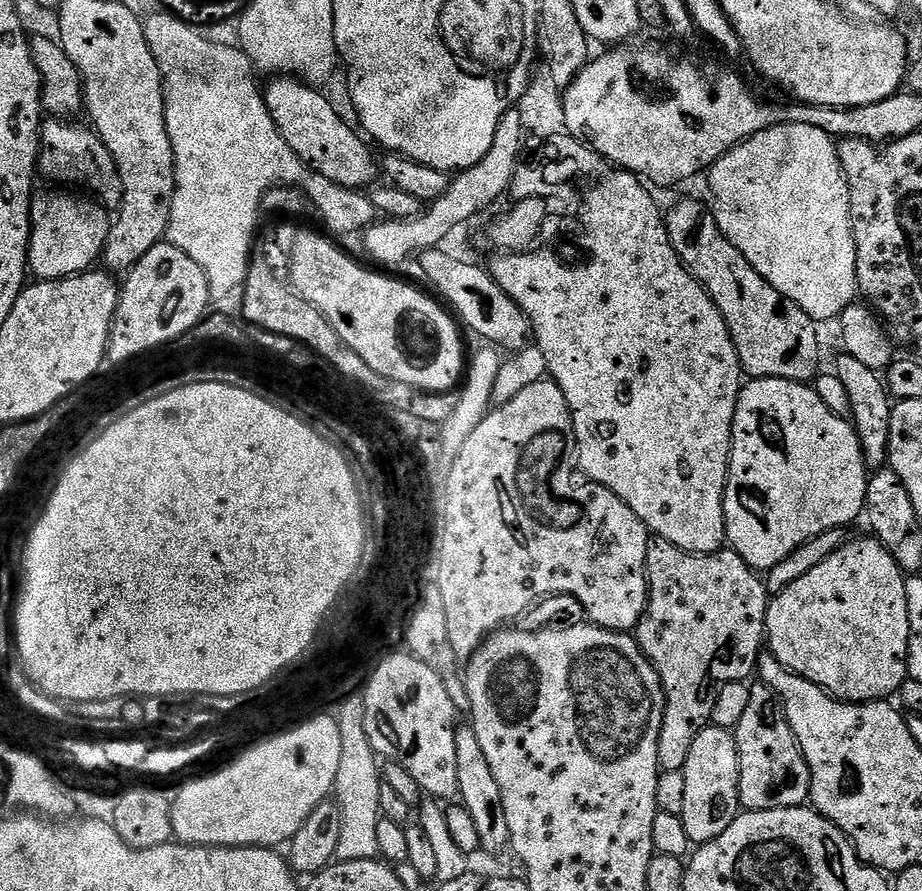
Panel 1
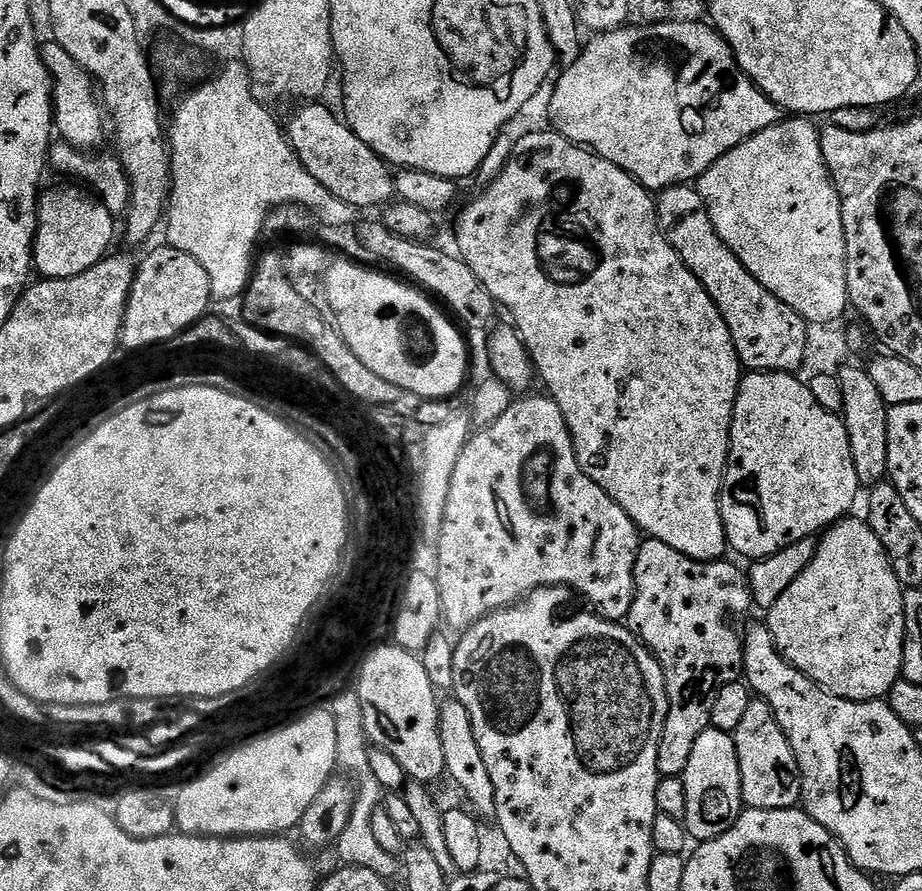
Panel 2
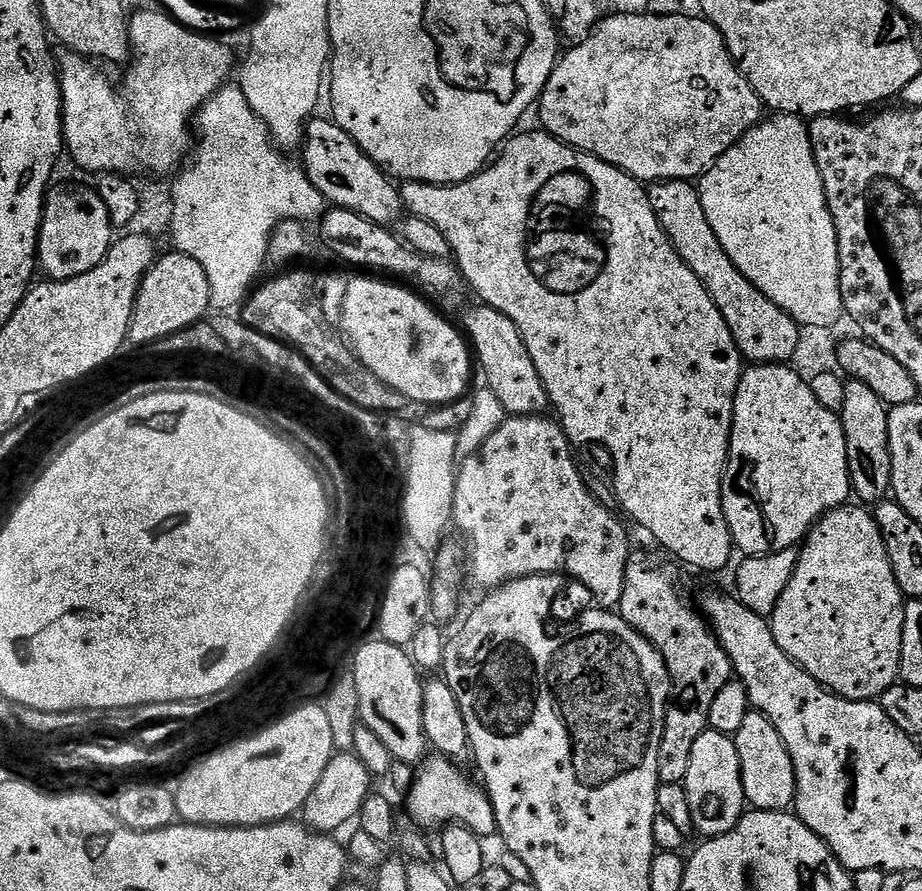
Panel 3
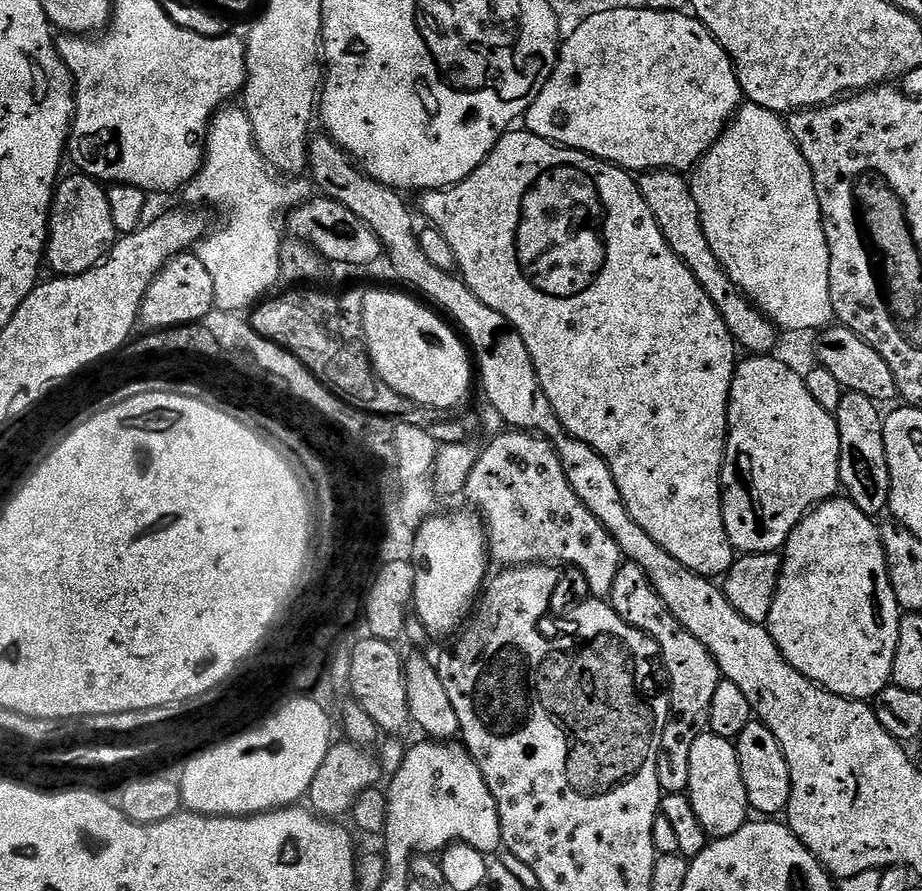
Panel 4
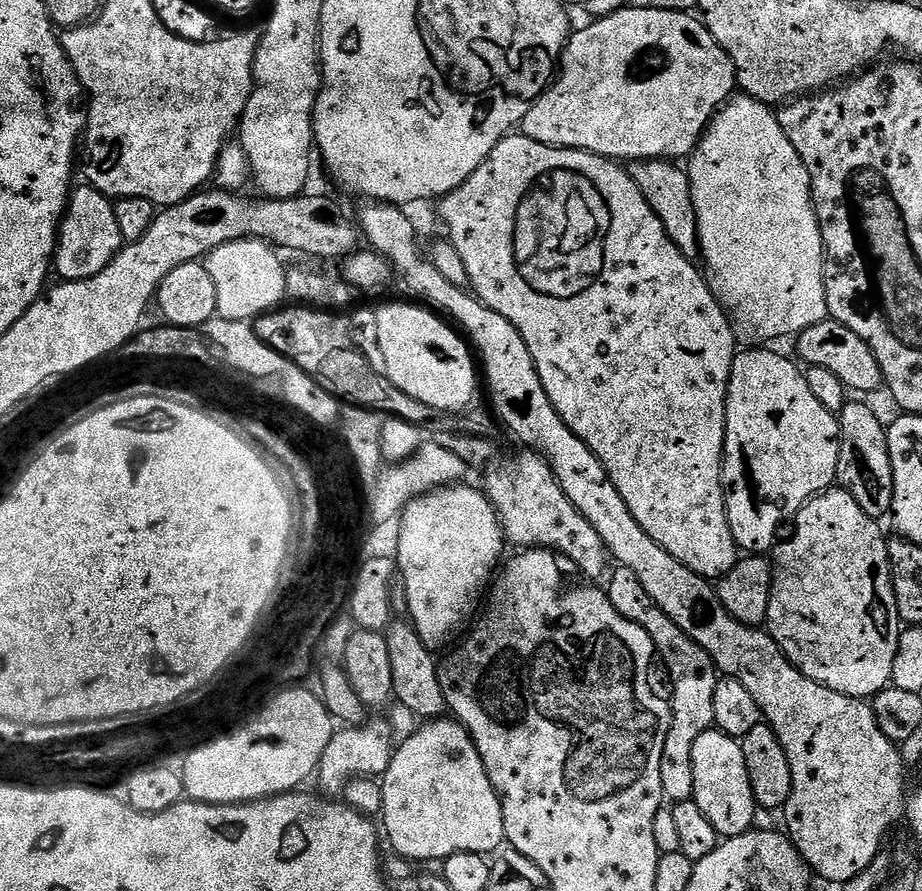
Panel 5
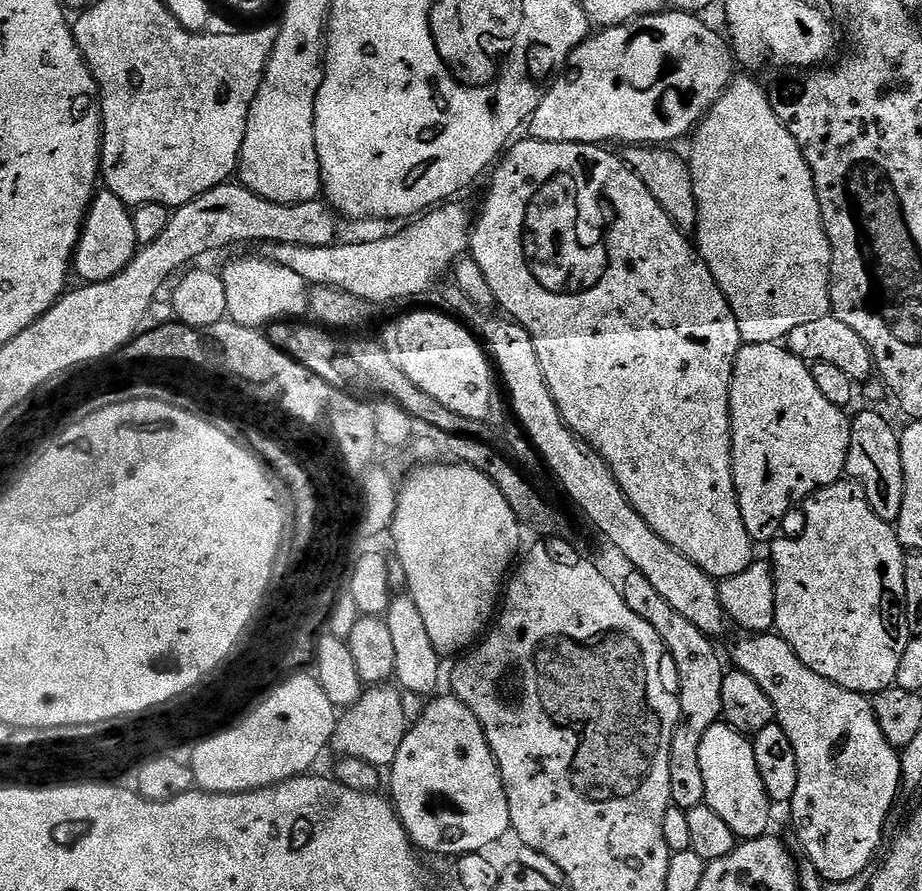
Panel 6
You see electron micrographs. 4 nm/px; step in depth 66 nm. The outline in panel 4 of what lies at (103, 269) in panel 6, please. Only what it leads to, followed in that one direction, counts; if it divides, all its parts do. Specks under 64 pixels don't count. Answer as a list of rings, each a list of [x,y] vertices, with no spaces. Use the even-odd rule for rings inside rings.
[[[83,174],[75,175],[65,175],[57,183],[56,194],[52,197],[52,214],[48,218],[46,264],[56,271],[53,273],[57,277],[80,276],[95,268],[118,239],[114,218],[108,209],[105,185]]]

